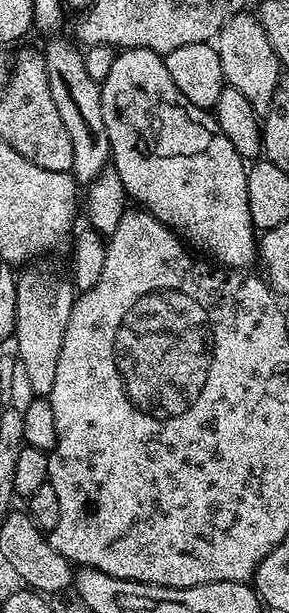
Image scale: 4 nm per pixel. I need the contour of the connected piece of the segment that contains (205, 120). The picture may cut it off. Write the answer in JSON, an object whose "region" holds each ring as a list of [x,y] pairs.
{"region":[[[126,48],[114,55],[111,70],[100,85],[111,166],[123,182],[126,197],[130,201],[138,200],[144,211],[159,218],[186,245],[208,254],[218,265],[252,269],[259,256],[259,236],[251,222],[251,206],[247,206],[247,164],[235,146],[227,142],[227,134],[219,130],[216,115],[187,102],[179,86],[171,82],[164,59],[146,48]]]}

